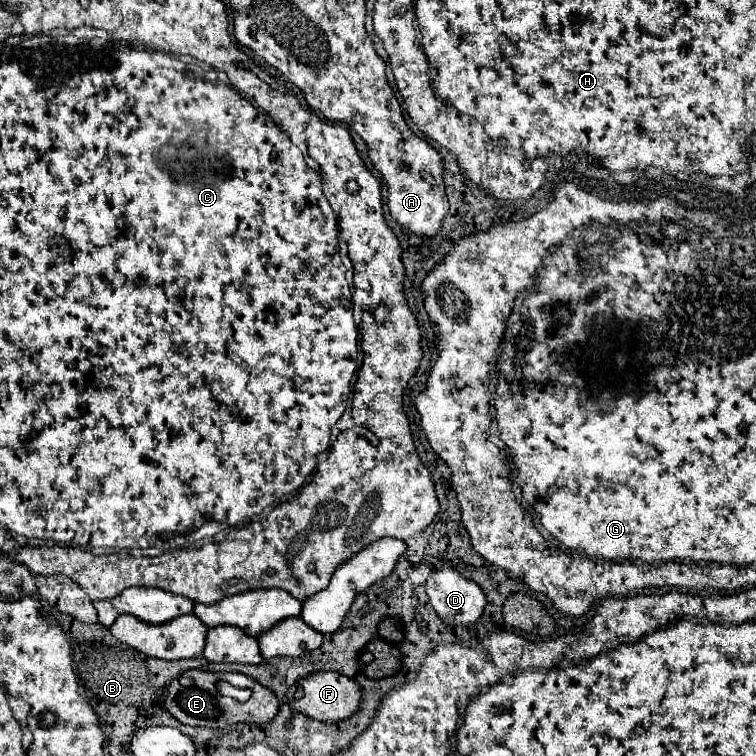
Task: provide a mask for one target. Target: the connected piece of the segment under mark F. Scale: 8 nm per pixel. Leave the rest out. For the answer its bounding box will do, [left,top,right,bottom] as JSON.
[288,671,360,721]

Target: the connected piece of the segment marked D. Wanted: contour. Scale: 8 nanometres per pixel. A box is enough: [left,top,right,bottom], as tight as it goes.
[426,567,484,625]

